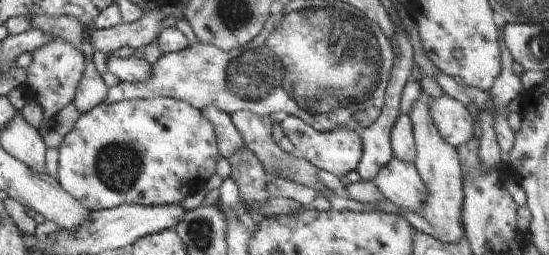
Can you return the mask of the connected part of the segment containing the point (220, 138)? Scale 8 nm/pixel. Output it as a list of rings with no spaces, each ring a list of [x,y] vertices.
[[[213,105],[206,106],[202,112],[213,127],[217,148],[222,157],[230,159],[245,148],[244,140],[234,127],[230,115],[221,112]]]

